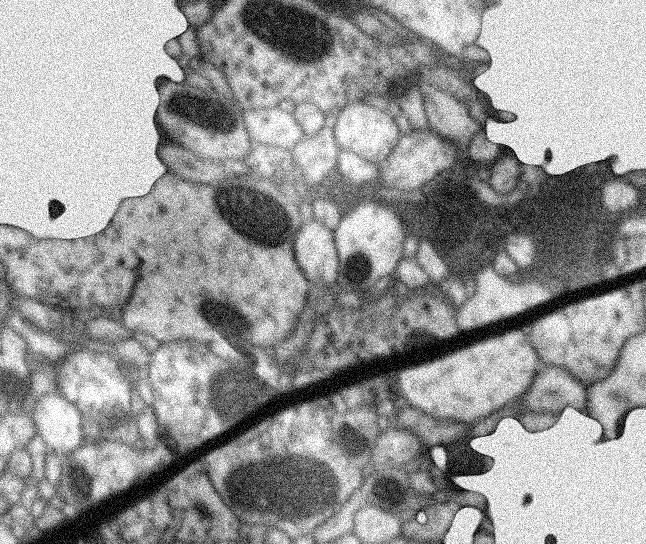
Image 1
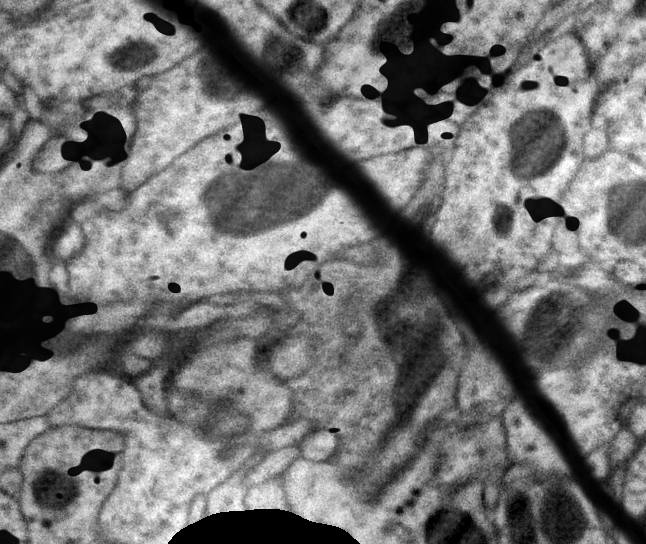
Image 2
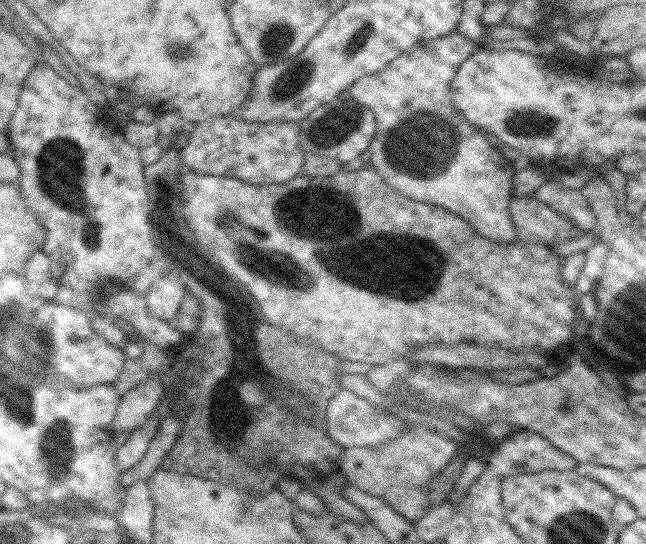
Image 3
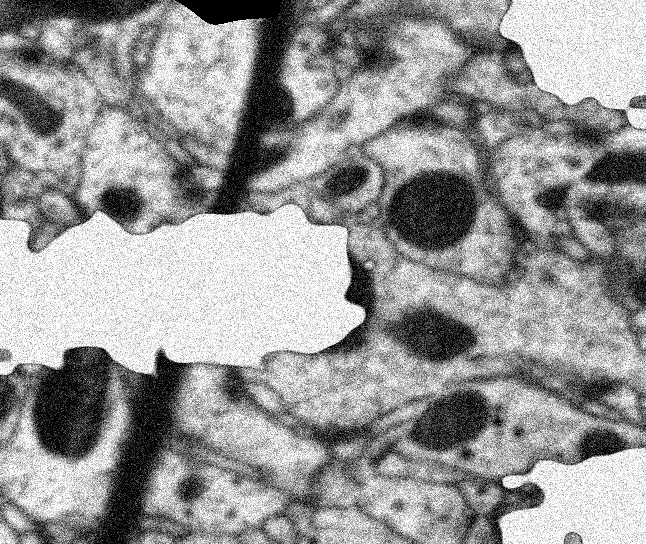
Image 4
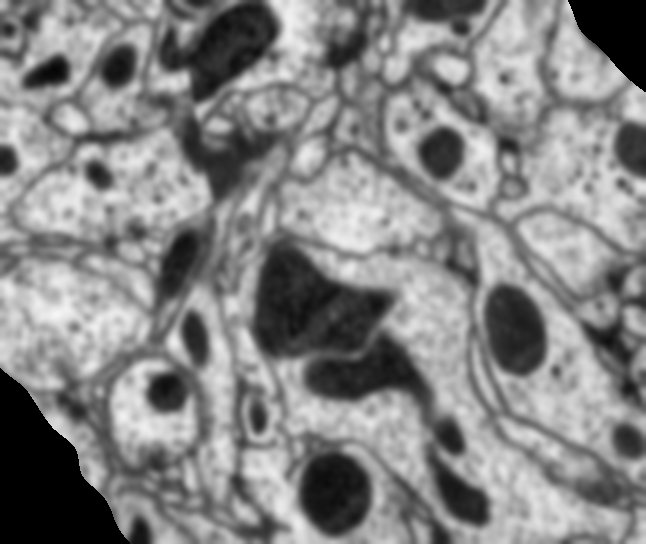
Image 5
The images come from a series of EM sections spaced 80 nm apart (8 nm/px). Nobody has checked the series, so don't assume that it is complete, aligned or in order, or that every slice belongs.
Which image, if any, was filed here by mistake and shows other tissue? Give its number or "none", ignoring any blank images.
1

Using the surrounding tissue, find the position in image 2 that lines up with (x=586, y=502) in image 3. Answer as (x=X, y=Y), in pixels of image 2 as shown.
(x=42, y=454)

